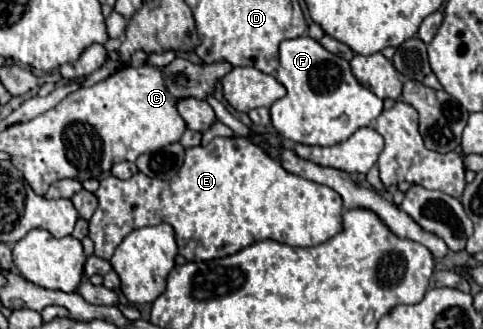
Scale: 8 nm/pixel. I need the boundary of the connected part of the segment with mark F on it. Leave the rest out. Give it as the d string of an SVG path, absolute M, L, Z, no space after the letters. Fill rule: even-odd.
M309 36L285 40L279 46L279 68L275 78L287 88L287 96L269 108L271 124L277 134L291 142L309 146L339 144L355 130L371 126L383 110L383 100L357 82L347 60L327 52Z

